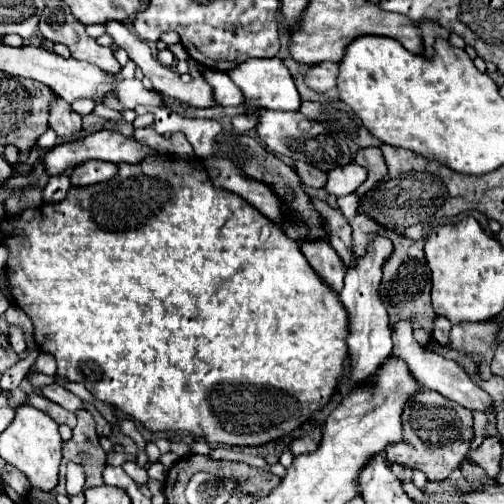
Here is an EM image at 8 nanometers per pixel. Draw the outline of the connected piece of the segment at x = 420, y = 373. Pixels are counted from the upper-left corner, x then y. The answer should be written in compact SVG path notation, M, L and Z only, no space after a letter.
M397 321L395 325L389 325L391 329L391 337L393 337L393 351L391 351L391 357L393 359L399 359L407 365L409 373L415 377L415 381L419 385L425 385L437 393L441 393L443 397L451 399L451 401L457 401L459 405L463 405L465 409L471 409L471 411L487 411L487 409L493 409L493 401L491 397L477 385L469 379L469 375L461 369L459 363L451 361L451 359L445 359L443 355L435 353L435 351L429 351L425 347L421 347L415 339L413 339L413 329L411 329L411 323L409 321Z

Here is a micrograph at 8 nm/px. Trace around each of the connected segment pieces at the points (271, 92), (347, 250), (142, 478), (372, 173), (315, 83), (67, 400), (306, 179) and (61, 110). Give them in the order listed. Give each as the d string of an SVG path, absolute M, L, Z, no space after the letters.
M271 57L265 61L261 61L261 59L245 61L245 63L237 65L237 69L231 69L229 77L245 93L245 105L249 109L261 107L261 109L277 109L277 111L299 111L299 107L301 107L301 99L299 99L295 83L291 79L291 73L283 65L283 61L277 57Z
M313 197L313 201L317 201L317 209L321 213L325 213L327 219L327 231L329 231L329 243L331 247L339 253L339 257L343 259L343 263L347 267L351 267L355 263L355 255L351 251L351 227L347 223L347 219L343 217L341 211L331 209L327 203L319 201Z
M126 461L122 465L124 471L137 483L137 485L146 484L149 480L147 470L141 468L132 461Z
M367 147L367 149L357 151L355 163L359 163L361 167L365 167L369 171L369 177L367 177L365 185L361 185L361 189L357 189L357 193L361 193L361 195L367 193L377 181L381 181L387 175L387 165L385 165L383 153L377 147Z
M325 61L325 63L319 63L319 65L311 65L309 71L305 73L305 83L309 89L317 91L317 93L325 93L329 89L335 87L335 81L337 81L337 63L331 63L331 61Z
M49 385L49 387L45 387L45 389L43 389L43 397L47 397L49 401L53 401L53 403L65 407L65 409L71 411L71 413L75 413L75 411L79 411L79 409L85 409L85 407L83 407L83 401L81 401L79 397L75 397L73 393L65 391L65 389L59 387L59 385Z
M295 163L295 169L297 169L297 175L301 177L301 181L307 185L307 187L325 187L327 183L327 173L309 165L309 163Z
M55 99L49 105L49 127L53 127L57 135L75 135L81 131L81 115L75 113L67 101Z

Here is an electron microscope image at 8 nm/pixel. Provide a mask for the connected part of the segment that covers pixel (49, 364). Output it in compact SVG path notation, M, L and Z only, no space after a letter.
M41 353L39 359L35 361L35 369L37 373L43 373L43 375L55 375L55 357L49 353Z

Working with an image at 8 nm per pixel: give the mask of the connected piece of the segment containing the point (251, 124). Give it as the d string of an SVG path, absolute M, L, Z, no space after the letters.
M239 114L232 119L232 130L236 135L248 133L254 129L258 123L255 115Z

